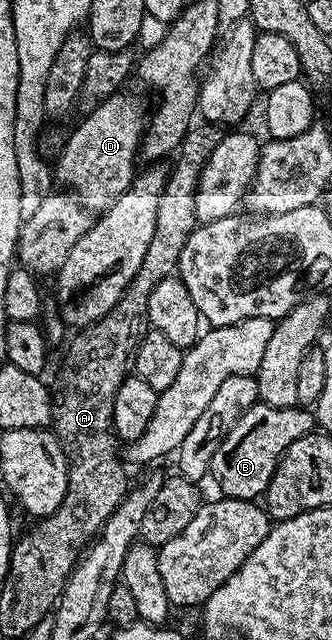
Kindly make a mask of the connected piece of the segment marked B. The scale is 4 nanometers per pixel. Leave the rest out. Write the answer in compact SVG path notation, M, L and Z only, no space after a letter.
M256 402L252 408L245 410L245 414L241 414L241 418L237 418L237 422L231 427L229 434L225 434L221 446L217 446L217 454L213 454L211 463L210 479L215 479L215 484L223 491L220 493L224 497L233 500L258 501L266 493L269 482L279 465L279 459L283 457L285 450L289 450L289 446L293 446L293 442L297 442L297 438L308 436L310 432L316 431L316 428L315 417L306 407L278 408Z

